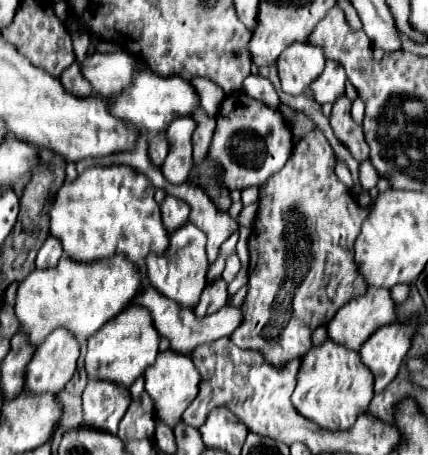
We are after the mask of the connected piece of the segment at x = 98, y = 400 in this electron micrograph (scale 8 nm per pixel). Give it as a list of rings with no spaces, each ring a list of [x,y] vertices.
[[[88,380],[82,394],[84,424],[110,434],[118,432],[118,424],[128,410],[132,398],[126,386],[118,386],[106,380]]]

